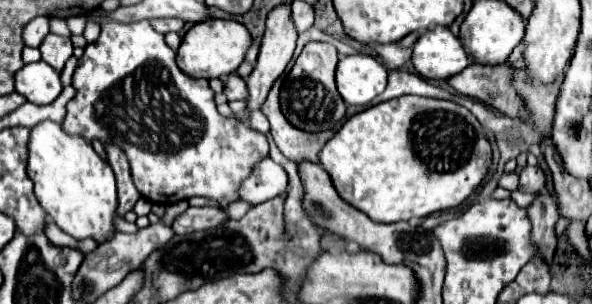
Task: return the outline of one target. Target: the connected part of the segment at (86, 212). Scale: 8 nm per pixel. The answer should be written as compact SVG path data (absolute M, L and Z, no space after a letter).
M42 121L32 127L28 149L28 175L34 181L36 199L46 215L76 241L108 241L116 233L112 223L118 207L112 167L100 159L88 141L64 133L62 125L54 121Z

